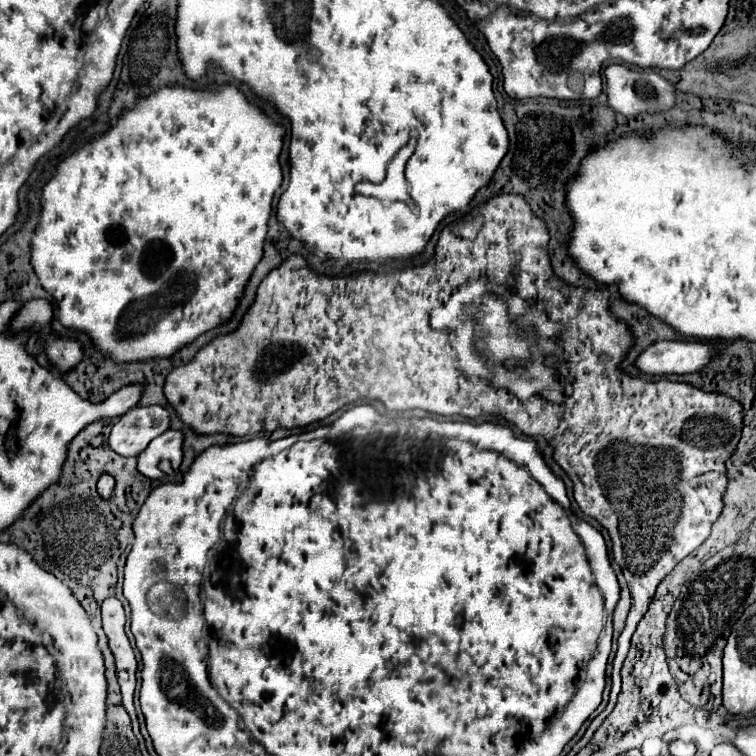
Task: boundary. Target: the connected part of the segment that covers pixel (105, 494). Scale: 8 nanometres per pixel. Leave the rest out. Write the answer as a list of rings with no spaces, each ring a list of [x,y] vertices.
[[[102,474],[100,480],[98,480],[98,492],[100,492],[100,496],[102,498],[110,498],[112,490],[114,490],[114,478],[110,474]]]

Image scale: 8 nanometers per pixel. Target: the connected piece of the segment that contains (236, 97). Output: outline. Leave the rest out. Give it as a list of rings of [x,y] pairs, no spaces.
[[[172,84],[172,86],[160,86],[156,92],[148,96],[138,96],[132,108],[122,110],[116,126],[112,126],[110,130],[106,130],[96,138],[90,138],[84,146],[80,146],[64,160],[60,160],[56,164],[54,176],[40,190],[42,212],[30,244],[32,270],[38,276],[44,290],[50,292],[52,298],[56,300],[60,324],[86,334],[92,340],[94,348],[104,358],[110,358],[118,364],[172,358],[178,350],[192,344],[198,336],[226,324],[240,304],[240,296],[244,294],[244,284],[248,284],[248,276],[252,276],[256,264],[264,254],[262,248],[272,212],[272,198],[274,198],[272,192],[276,192],[282,184],[282,168],[280,168],[282,140],[284,140],[284,126],[266,116],[264,110],[258,108],[256,104],[250,104],[246,94],[238,86],[210,84],[206,88],[190,88]]]

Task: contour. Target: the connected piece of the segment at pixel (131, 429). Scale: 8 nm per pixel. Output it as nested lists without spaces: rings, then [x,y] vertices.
[[[134,406],[112,426],[108,444],[120,456],[138,456],[170,426],[170,414],[162,406]]]

